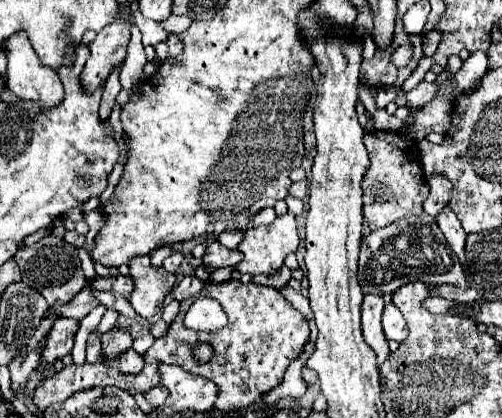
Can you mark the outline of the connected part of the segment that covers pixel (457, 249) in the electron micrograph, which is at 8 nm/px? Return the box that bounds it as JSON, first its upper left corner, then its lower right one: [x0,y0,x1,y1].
[437,210,467,269]

